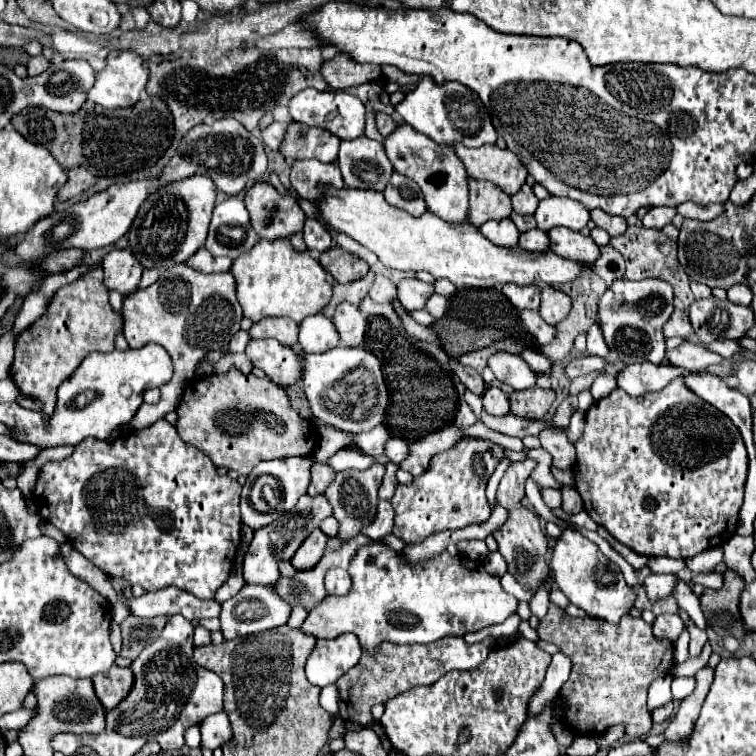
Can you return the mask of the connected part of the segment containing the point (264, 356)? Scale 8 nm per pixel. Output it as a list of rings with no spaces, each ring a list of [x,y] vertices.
[[[254,339],[250,341],[248,349],[246,349],[248,357],[252,359],[254,367],[264,369],[264,373],[280,387],[290,387],[290,385],[298,385],[302,379],[302,353],[296,353],[290,347],[280,345],[276,339]]]

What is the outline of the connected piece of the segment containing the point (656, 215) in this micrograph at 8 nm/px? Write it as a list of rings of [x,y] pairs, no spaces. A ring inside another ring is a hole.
[[[652,207],[652,209],[644,215],[642,223],[644,223],[644,227],[648,227],[648,229],[662,229],[664,225],[672,223],[674,215],[676,215],[676,209],[670,209],[670,207]]]

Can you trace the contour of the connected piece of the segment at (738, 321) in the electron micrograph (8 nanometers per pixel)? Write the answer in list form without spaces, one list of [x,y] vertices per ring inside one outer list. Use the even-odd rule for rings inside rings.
[[[700,299],[688,309],[688,317],[694,333],[702,343],[712,341],[738,341],[746,337],[748,329],[754,325],[754,313],[750,307],[734,305],[728,299]]]

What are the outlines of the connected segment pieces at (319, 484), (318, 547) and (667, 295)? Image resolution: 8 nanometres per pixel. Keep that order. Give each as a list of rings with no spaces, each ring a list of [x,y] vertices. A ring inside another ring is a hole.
[[[314,463],[312,465],[312,483],[308,487],[308,495],[322,495],[324,489],[334,481],[334,469],[330,465]]]
[[[320,529],[310,533],[306,537],[306,541],[302,543],[302,547],[296,551],[294,559],[290,561],[294,565],[294,569],[296,571],[310,571],[310,567],[314,567],[322,559],[324,549],[326,549],[326,541],[328,541],[328,537]]]
[[[618,279],[610,285],[610,289],[600,297],[600,329],[604,339],[614,357],[618,357],[624,365],[650,361],[662,363],[666,349],[664,349],[664,335],[662,325],[670,319],[674,311],[674,291],[670,283],[662,279]]]

